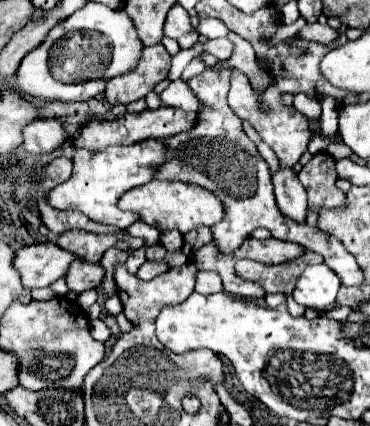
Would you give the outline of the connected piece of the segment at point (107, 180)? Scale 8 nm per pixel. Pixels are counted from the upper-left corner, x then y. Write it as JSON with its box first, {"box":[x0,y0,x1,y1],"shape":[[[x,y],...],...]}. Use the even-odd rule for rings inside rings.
{"box":[47,140,167,230],"shape":[[[143,140],[143,142],[131,144],[131,146],[109,146],[101,152],[91,152],[91,150],[79,148],[73,154],[75,168],[73,168],[71,178],[67,182],[55,186],[49,192],[47,202],[57,210],[79,210],[93,222],[111,224],[119,230],[125,230],[131,224],[135,224],[141,216],[137,212],[119,210],[119,206],[117,206],[119,198],[127,190],[151,182],[153,176],[157,174],[157,168],[161,164],[165,164],[165,152],[167,152],[167,148],[161,140]]]}

